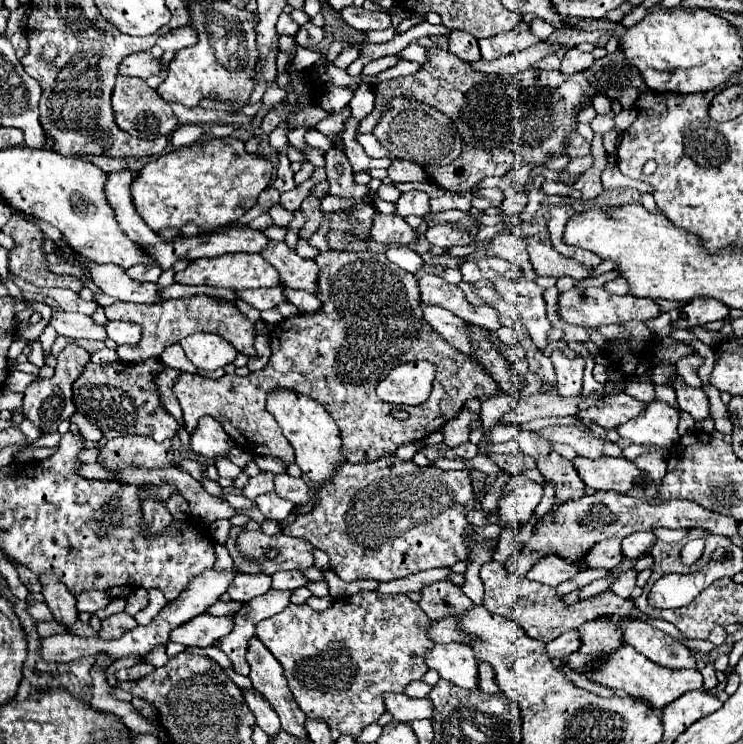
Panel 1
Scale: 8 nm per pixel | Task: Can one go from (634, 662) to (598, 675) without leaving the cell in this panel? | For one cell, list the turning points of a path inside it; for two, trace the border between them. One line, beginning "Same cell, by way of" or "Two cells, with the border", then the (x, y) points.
Same cell, by way of (617, 662)

